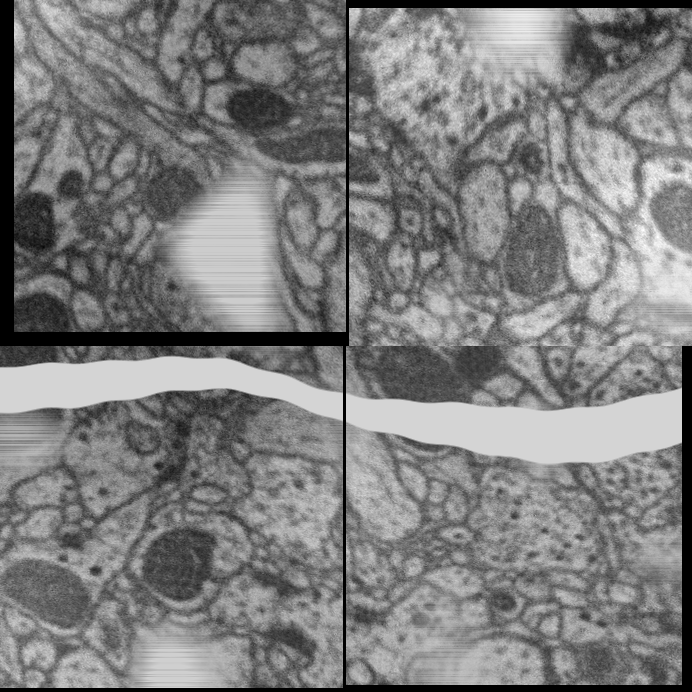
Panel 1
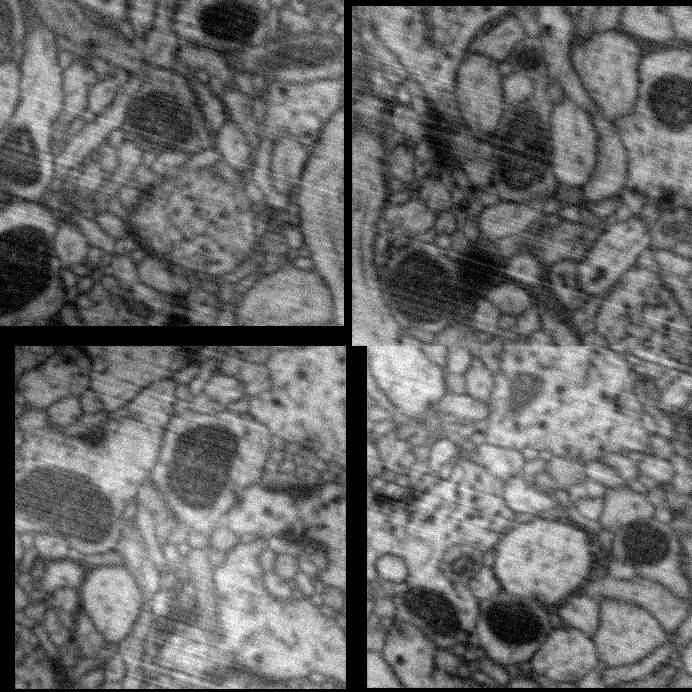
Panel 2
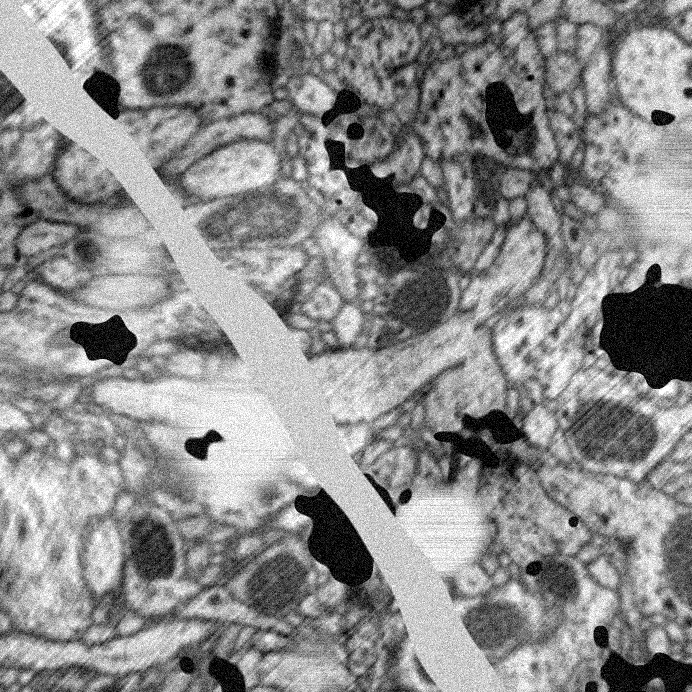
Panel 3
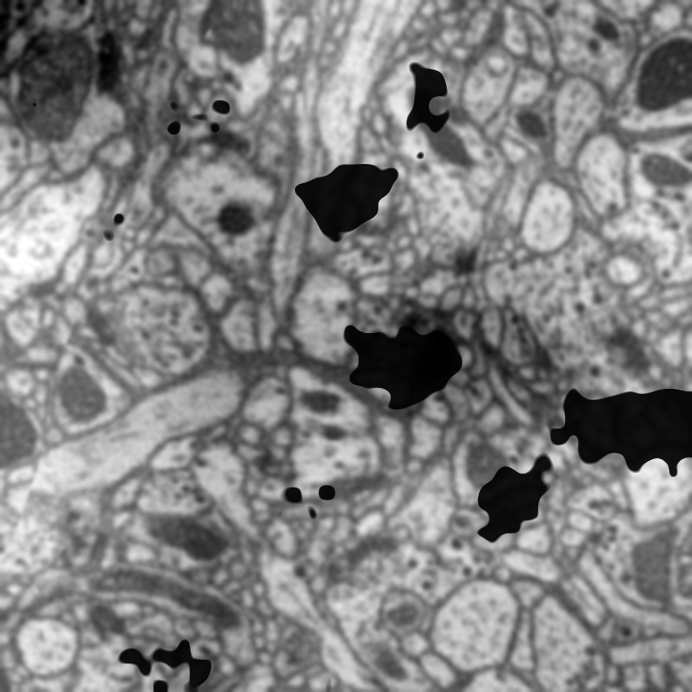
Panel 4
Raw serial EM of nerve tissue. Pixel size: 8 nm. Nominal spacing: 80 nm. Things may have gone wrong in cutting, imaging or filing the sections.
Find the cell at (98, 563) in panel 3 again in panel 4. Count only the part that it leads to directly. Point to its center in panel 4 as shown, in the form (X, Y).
(202, 59)

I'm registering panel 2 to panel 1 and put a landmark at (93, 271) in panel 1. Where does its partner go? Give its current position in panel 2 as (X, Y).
(79, 201)

